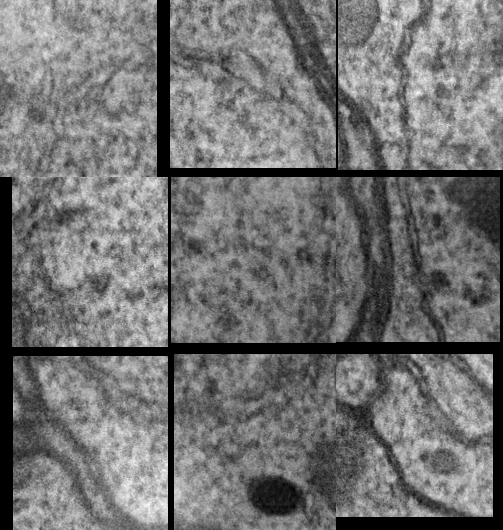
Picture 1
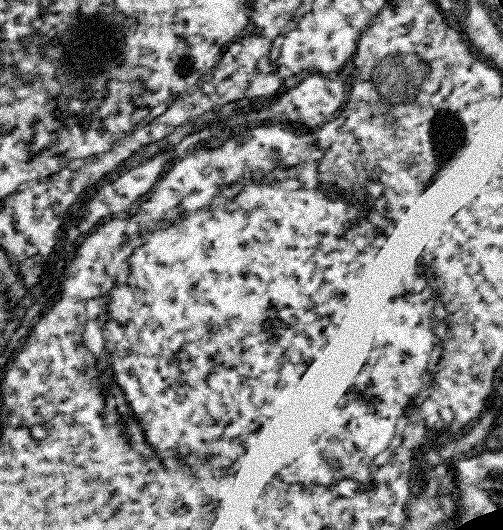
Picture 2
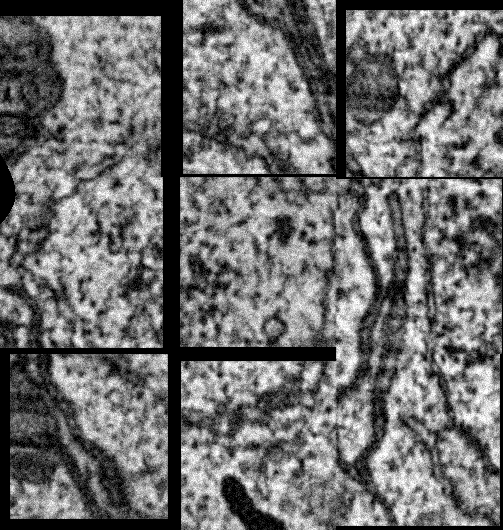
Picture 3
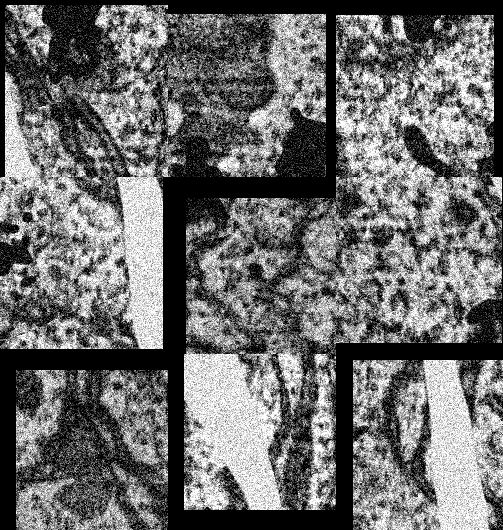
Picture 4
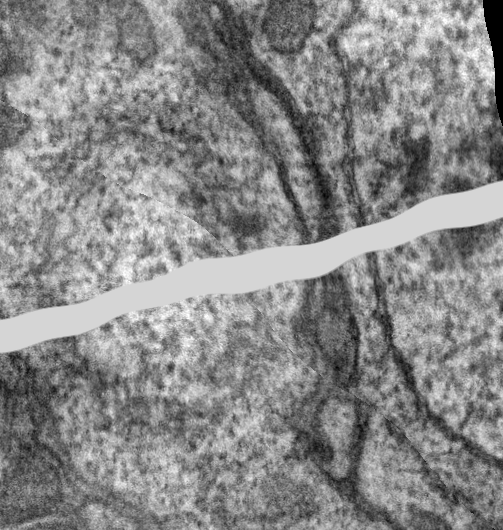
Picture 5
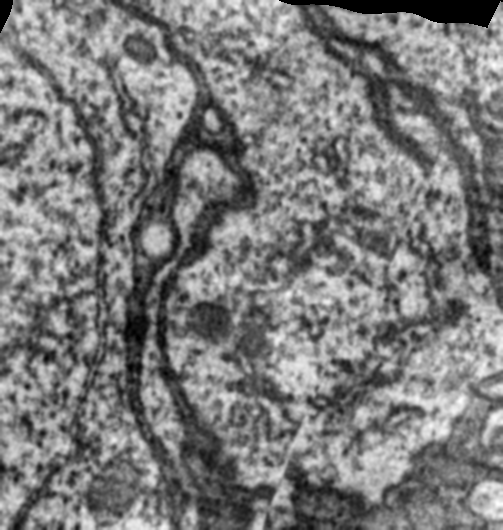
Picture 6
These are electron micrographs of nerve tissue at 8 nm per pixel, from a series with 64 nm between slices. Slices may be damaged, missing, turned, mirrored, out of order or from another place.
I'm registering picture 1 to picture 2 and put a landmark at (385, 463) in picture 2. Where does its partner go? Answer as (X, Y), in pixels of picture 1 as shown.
(42, 264)

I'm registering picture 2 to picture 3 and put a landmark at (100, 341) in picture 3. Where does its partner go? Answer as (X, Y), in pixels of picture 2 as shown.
(403, 376)

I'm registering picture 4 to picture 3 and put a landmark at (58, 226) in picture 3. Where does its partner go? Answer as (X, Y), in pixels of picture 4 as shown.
(297, 245)

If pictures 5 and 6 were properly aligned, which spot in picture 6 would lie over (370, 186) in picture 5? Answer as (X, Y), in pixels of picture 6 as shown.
(81, 329)

